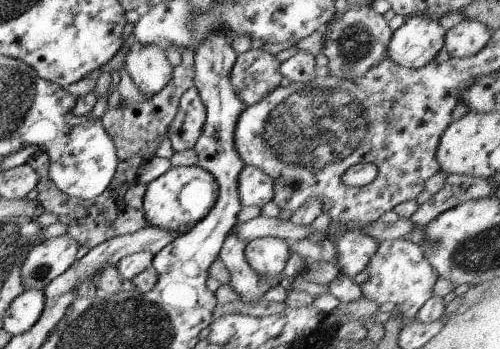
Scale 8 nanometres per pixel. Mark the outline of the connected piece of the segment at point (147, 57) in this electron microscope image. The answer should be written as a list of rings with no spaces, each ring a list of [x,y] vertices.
[[[138,45],[124,57],[122,67],[143,97],[154,96],[171,79],[172,67],[164,54],[157,45]]]

